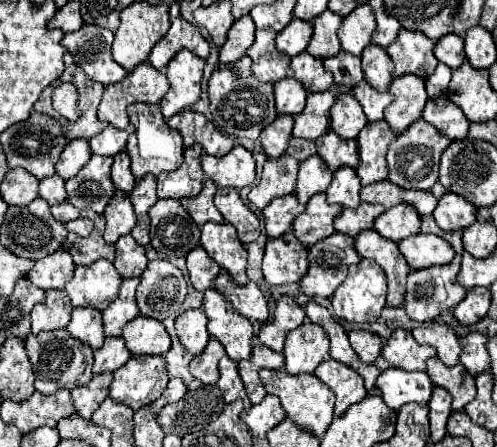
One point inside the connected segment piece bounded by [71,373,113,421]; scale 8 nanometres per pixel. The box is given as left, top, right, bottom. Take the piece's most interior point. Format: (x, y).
(86, 398)

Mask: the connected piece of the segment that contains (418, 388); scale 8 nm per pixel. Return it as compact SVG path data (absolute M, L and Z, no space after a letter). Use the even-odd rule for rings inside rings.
M389 367L377 379L377 387L381 391L383 401L393 411L399 411L405 403L419 403L427 405L431 401L433 383L427 373L423 371L403 371Z

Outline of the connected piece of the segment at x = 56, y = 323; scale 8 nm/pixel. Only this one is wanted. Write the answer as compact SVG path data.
M47 291L45 303L39 303L31 311L31 331L41 333L41 331L55 331L55 329L65 329L67 323L71 321L71 299L67 297L65 291Z

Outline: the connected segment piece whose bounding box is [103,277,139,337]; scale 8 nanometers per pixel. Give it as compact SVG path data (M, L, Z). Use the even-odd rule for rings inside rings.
M125 279L119 289L119 297L103 311L103 325L105 337L121 337L121 329L139 315L135 303L135 289L139 285L137 279Z

